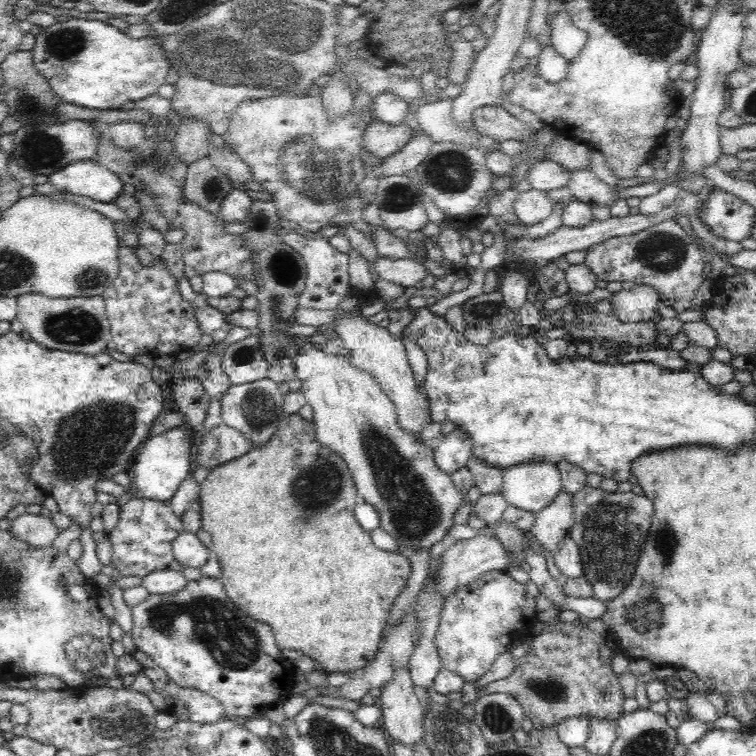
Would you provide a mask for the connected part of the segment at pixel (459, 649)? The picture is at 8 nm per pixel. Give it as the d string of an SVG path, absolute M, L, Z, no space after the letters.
M488 571L478 580L458 588L445 600L435 636L435 645L439 652L442 669L458 674L466 683L480 680L493 667L493 663L509 650L509 645L526 641L531 636L531 629L537 622L535 598L530 596L525 584L518 583L503 571Z

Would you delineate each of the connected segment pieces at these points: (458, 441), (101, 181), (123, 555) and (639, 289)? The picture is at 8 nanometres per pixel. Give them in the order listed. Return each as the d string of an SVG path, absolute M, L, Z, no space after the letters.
M452 431L438 438L433 452L438 470L452 475L469 462L471 442L463 432Z
M74 161L49 176L56 190L82 195L92 200L113 203L123 193L124 184L118 174L96 161Z
M132 498L121 506L118 524L108 533L113 555L111 566L120 576L143 576L161 571L175 559L173 542L184 532L180 517L174 514L167 501Z
M634 285L631 289L622 289L612 293L609 298L613 316L622 322L648 321L654 317L658 306L664 302L661 293L648 285Z

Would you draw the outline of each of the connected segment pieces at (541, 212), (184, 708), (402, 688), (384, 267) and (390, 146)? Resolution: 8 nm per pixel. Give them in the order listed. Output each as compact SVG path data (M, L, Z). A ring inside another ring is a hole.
M526 190L526 192L520 192L514 202L515 218L521 224L532 226L546 220L554 205L547 192Z
M136 650L132 656L140 664L146 677L152 681L155 692L162 694L168 705L166 713L176 716L179 721L198 724L212 724L225 718L222 703L213 696L194 688L177 686L144 652Z
M398 668L394 680L381 688L377 704L381 708L380 722L388 735L402 747L416 749L423 741L425 726L414 682L407 668Z
M378 255L374 260L374 270L382 280L400 284L404 288L414 286L418 280L428 276L424 266L418 264L418 261L410 260L410 258L390 259Z
M374 119L363 135L363 147L379 159L389 159L401 151L412 138L408 124L390 125Z

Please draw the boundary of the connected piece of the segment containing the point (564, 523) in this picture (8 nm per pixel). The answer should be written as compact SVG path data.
M560 489L557 498L544 510L535 514L531 533L534 534L537 542L550 552L558 550L560 542L574 524L572 496L572 493Z

